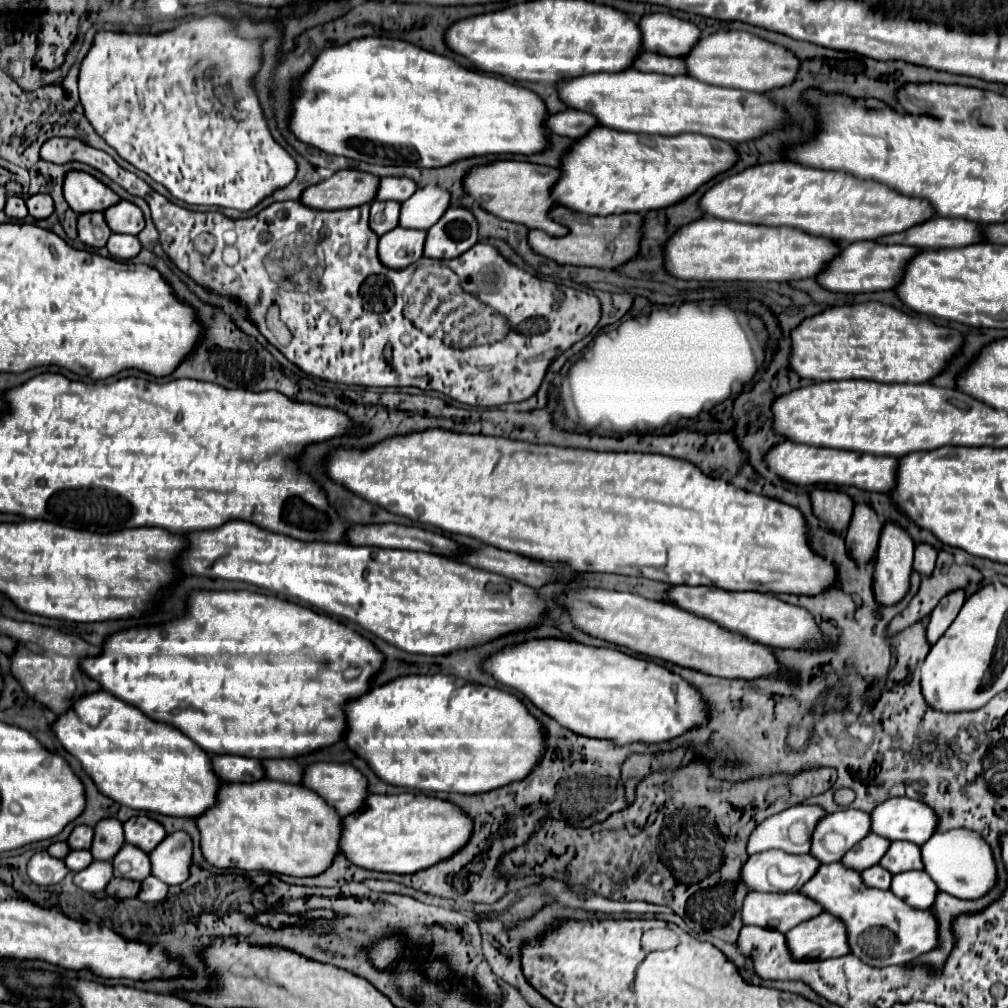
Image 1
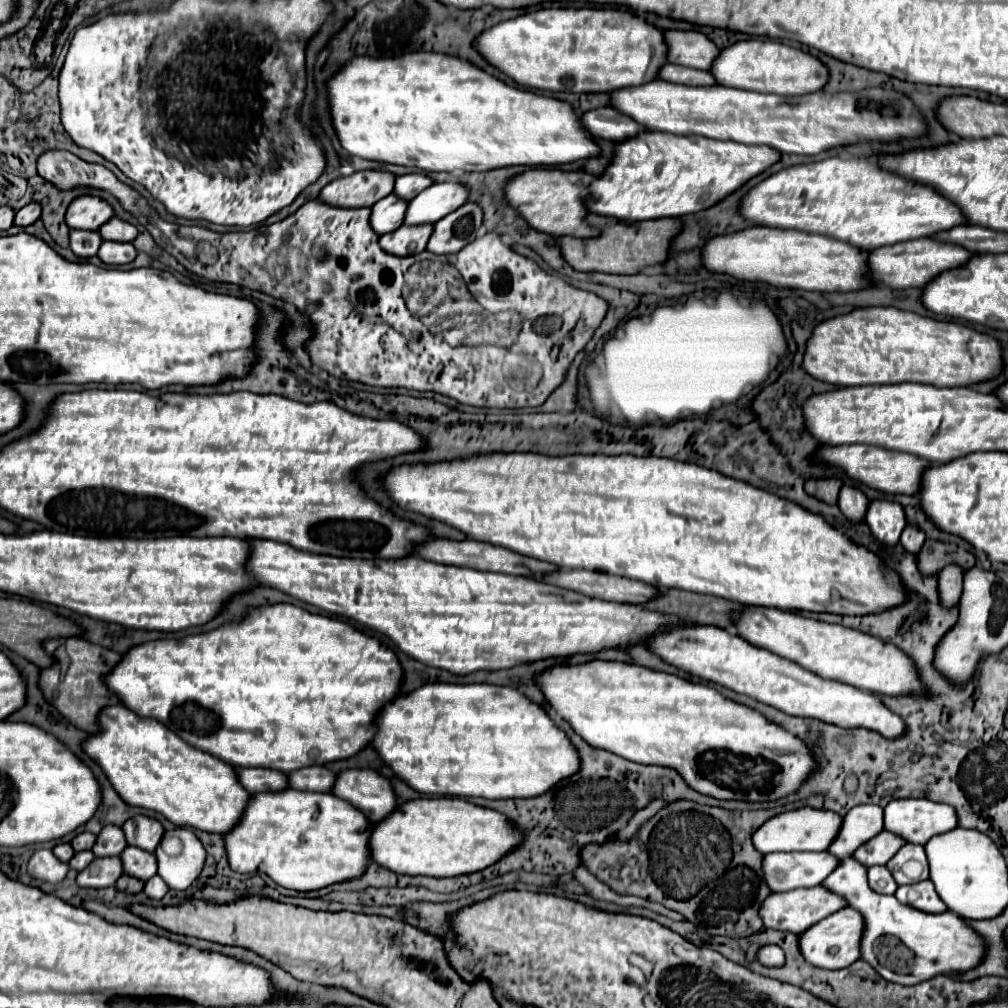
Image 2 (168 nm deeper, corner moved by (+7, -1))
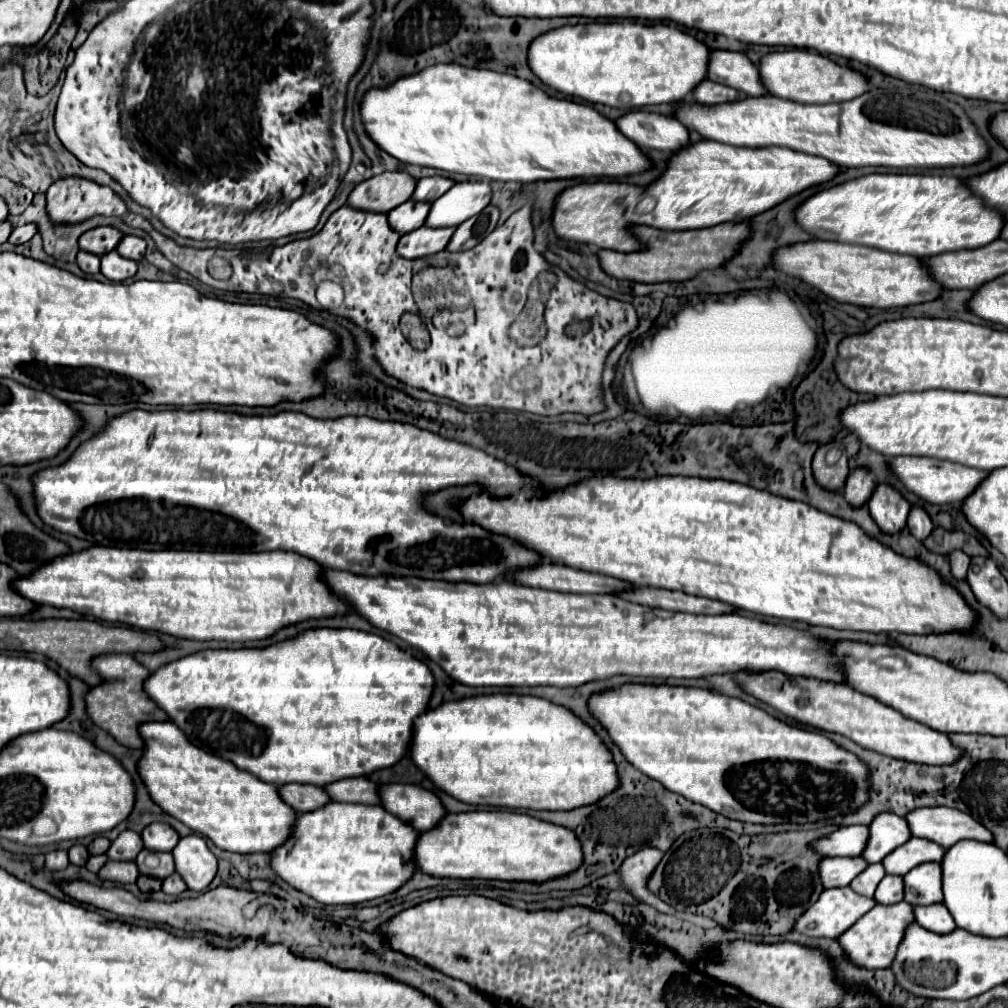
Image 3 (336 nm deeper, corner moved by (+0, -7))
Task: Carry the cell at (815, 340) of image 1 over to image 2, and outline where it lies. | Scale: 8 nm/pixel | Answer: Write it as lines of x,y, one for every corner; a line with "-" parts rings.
863,307
817,325
807,343
803,365
813,377
839,387
905,381
969,387
1001,375
1003,347
995,337
961,323
947,323
895,307

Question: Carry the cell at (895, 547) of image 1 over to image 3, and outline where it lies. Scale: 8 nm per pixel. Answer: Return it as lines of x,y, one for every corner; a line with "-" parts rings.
878,485
872,493
872,499
868,501
870,515
876,521
876,525
886,533
896,533
906,527
910,503
892,487

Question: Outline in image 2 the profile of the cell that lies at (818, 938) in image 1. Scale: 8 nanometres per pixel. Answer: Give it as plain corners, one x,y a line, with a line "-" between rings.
845,907
827,919
819,921
801,935
801,953
803,957
821,969
845,969
861,957
861,937
863,937
863,919
857,909

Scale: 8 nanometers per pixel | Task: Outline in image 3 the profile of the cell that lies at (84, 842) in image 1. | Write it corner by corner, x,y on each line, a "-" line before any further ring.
96,837
96,839
88,845
88,853
90,853
90,855
102,855
102,853
108,851
108,847
110,847
110,841
108,841
106,837

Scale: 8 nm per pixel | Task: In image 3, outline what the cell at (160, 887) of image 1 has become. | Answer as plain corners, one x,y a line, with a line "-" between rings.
172,873
170,877
166,877
166,879
162,881
162,891
164,891
166,895
180,895
184,889
186,889
186,885
184,885
182,877
176,875
176,873

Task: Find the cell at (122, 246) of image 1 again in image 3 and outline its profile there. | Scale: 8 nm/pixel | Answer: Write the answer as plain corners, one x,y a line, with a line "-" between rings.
110,251
108,255
102,255
102,273
110,281
124,281
128,277
134,277
138,269
138,263
132,259
124,259
118,251

